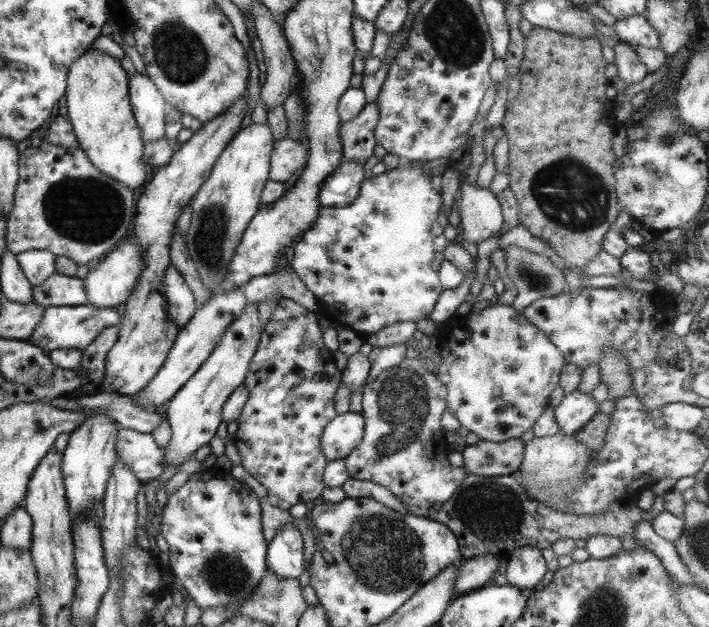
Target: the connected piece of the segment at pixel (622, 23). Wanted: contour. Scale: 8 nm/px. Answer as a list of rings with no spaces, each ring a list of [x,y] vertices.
[[[633,14],[616,20],[613,24],[613,32],[619,40],[631,44],[631,46],[657,48],[659,44],[657,33],[652,30],[644,14]]]

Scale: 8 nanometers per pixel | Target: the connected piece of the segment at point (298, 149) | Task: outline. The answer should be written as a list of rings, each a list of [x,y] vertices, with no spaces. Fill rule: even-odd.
[[[285,137],[273,143],[269,162],[268,179],[285,182],[299,173],[308,158],[308,149],[299,141]]]

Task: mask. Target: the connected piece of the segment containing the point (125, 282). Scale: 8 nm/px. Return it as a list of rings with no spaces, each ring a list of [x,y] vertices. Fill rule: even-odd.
[[[133,234],[128,235],[128,242],[121,242],[115,250],[101,258],[99,264],[85,275],[83,282],[83,290],[85,290],[85,298],[88,300],[87,305],[97,308],[118,308],[131,295],[131,290],[135,289],[137,281],[139,281],[140,272],[142,271],[142,252],[136,246],[133,240]]]

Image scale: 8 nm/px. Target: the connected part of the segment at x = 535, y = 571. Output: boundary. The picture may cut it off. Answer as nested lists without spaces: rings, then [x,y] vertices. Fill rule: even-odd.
[[[520,546],[505,557],[506,584],[520,589],[533,589],[547,569],[540,549]]]

